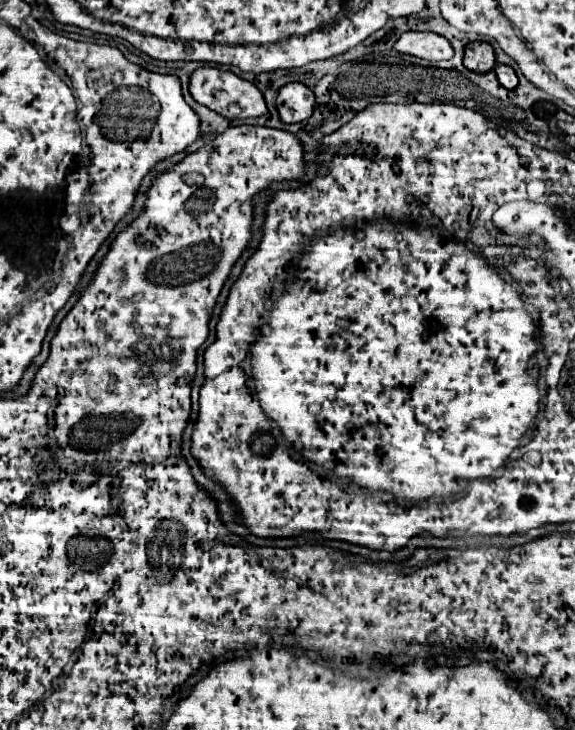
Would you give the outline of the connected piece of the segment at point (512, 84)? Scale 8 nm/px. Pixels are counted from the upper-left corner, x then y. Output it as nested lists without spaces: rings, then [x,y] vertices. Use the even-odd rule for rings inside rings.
[[[497,65],[495,67],[495,73],[497,73],[497,79],[499,83],[505,87],[505,89],[515,89],[517,87],[517,75],[511,67],[507,65]]]

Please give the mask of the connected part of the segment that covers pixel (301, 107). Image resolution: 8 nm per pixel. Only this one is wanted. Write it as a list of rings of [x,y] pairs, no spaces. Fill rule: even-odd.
[[[287,83],[279,89],[277,111],[283,123],[301,123],[311,117],[315,93],[303,83]]]

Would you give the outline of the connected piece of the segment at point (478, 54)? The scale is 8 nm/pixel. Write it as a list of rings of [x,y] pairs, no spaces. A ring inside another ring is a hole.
[[[475,41],[475,43],[469,43],[465,47],[465,57],[463,57],[463,65],[469,69],[469,71],[475,71],[475,73],[487,73],[495,67],[495,53],[493,53],[493,47],[489,43],[481,43],[481,41]]]

